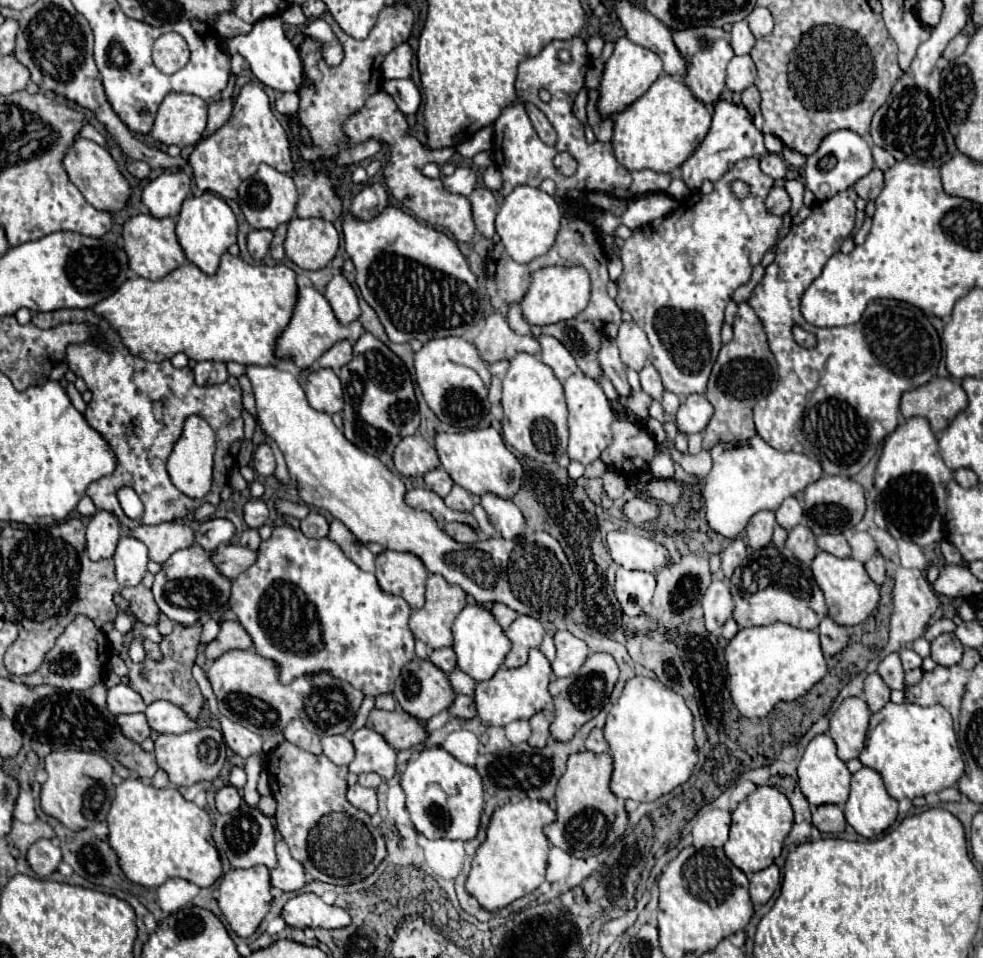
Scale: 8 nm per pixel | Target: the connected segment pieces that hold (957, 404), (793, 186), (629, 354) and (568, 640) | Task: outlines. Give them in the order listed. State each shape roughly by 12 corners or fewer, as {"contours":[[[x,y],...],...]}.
{"contours":[[[933,377],[903,393],[903,417],[925,417],[941,433],[967,407],[967,393]],[[793,179],[785,183],[792,204],[789,213],[794,217],[803,207],[801,181]],[[621,323],[615,343],[621,361],[641,371],[651,355],[645,331]],[[555,633],[557,677],[573,675],[589,657],[585,641]]]}

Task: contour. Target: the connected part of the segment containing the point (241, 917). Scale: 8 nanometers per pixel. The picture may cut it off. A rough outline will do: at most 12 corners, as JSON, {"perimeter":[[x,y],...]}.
{"perimeter":[[231,869],[219,907],[239,937],[255,933],[271,905],[269,869]]}

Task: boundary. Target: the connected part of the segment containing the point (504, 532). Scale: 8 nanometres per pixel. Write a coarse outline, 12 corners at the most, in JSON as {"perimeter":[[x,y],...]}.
{"perimeter":[[481,497],[503,539],[523,535],[525,517],[513,501]]}

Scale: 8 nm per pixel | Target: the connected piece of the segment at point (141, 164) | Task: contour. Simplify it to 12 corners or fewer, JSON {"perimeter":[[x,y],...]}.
{"perimeter":[[133,161],[127,169],[133,177],[145,179],[151,171],[145,161]]}

